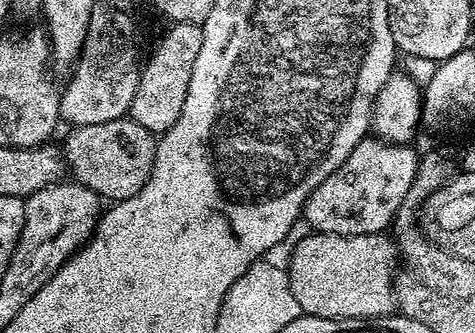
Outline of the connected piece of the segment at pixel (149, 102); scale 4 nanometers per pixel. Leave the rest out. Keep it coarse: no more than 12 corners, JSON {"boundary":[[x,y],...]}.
{"boundary":[[171,22],[146,59],[129,117],[161,136],[181,116],[198,22]]}

